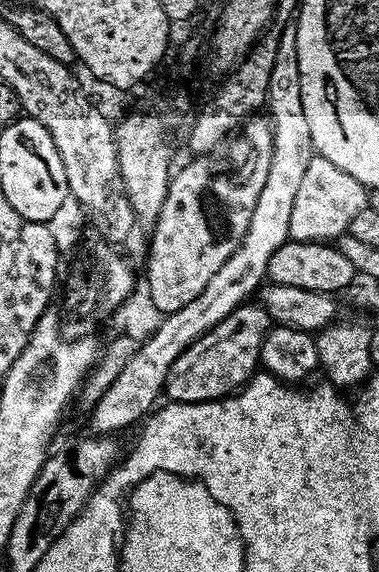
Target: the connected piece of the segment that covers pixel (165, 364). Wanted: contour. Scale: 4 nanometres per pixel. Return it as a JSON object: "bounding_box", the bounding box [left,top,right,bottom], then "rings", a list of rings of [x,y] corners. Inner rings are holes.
{"bounding_box":[91,25,314,433],"rings":[[[292,25],[281,26],[278,31],[278,51],[274,53],[274,66],[270,68],[266,115],[272,125],[270,173],[266,173],[266,185],[262,185],[258,205],[254,205],[254,217],[250,217],[246,237],[242,237],[238,249],[230,253],[226,265],[210,277],[210,285],[206,285],[190,305],[182,305],[182,309],[173,315],[163,316],[157,331],[137,346],[129,364],[118,373],[114,385],[110,385],[110,389],[106,389],[91,408],[93,432],[117,433],[131,423],[139,424],[161,402],[170,365],[178,361],[180,354],[195,339],[259,292],[268,274],[270,257],[274,257],[274,252],[283,243],[289,242],[290,209],[294,209],[294,197],[314,154],[310,125],[306,125],[306,109],[302,109],[302,73],[298,73],[298,41],[296,28]]]}

